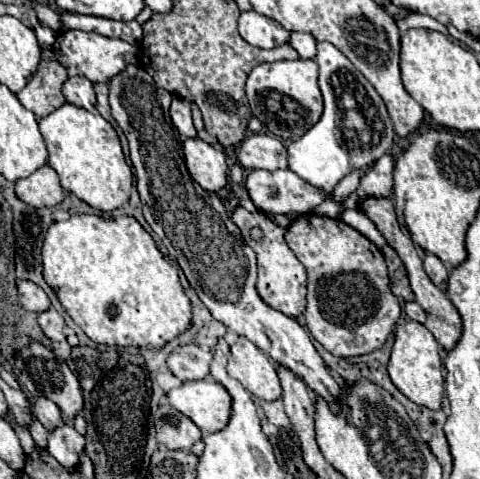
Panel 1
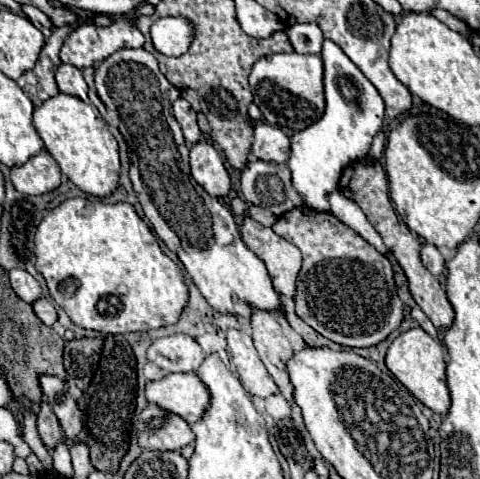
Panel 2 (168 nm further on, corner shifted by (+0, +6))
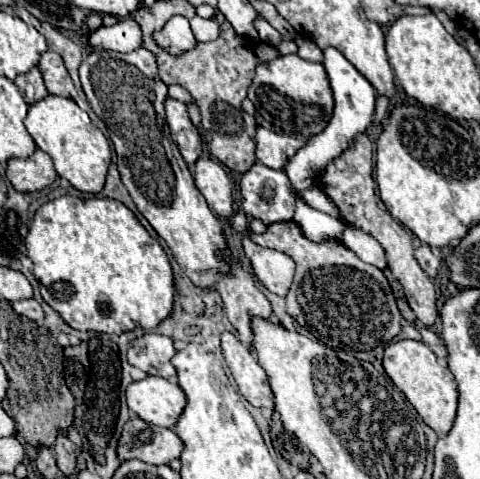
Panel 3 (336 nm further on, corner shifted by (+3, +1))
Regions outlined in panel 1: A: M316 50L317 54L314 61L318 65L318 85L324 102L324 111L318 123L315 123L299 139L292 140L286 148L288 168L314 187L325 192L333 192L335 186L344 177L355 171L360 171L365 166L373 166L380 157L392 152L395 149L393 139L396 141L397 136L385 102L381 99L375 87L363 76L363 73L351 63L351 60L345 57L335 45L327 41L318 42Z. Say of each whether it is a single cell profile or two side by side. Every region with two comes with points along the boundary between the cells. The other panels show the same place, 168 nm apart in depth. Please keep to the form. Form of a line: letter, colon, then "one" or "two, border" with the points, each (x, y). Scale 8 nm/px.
A: one

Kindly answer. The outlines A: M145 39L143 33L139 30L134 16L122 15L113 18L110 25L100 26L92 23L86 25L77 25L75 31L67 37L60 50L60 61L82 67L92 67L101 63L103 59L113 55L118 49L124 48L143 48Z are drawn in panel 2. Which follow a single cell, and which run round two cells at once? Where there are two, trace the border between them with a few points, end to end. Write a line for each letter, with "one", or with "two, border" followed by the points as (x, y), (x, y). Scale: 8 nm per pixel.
A: one

